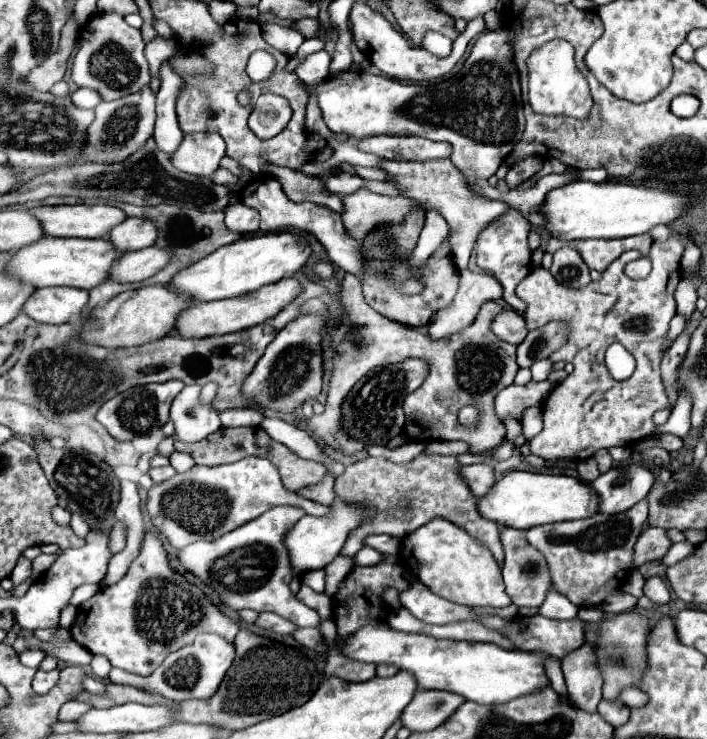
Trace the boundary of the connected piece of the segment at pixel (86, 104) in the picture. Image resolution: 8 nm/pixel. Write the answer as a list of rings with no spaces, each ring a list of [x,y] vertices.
[[[77,88],[71,94],[71,100],[75,100],[75,104],[79,104],[79,108],[95,108],[103,98],[93,88]]]

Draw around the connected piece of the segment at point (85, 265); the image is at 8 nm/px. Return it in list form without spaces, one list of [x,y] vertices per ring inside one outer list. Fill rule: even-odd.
[[[45,236],[43,240],[29,244],[27,248],[21,248],[13,254],[9,272],[13,276],[19,276],[19,280],[37,284],[37,288],[45,286],[73,286],[91,290],[103,282],[109,280],[109,272],[113,264],[121,258],[121,250],[117,250],[111,240],[99,238],[99,240],[83,240],[83,238],[53,238]]]

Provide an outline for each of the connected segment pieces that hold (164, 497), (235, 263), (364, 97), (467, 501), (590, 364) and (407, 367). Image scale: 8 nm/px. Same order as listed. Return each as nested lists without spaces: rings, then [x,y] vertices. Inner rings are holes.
[[[243,458],[227,466],[193,466],[171,480],[155,484],[149,490],[147,510],[153,526],[175,546],[185,548],[197,540],[215,540],[245,522],[261,516],[273,506],[299,506],[311,516],[327,516],[329,508],[307,500],[287,488],[279,480],[277,468],[267,458]]]
[[[269,232],[269,234],[251,236],[251,238],[241,238],[233,244],[227,244],[215,250],[211,256],[203,258],[199,264],[193,264],[181,270],[171,280],[171,284],[175,284],[175,288],[179,288],[181,292],[187,292],[189,296],[195,296],[195,300],[199,302],[235,298],[235,296],[255,292],[265,284],[275,284],[287,276],[297,274],[301,268],[309,264],[311,256],[313,256],[313,250],[301,236],[293,232]]]
[[[509,28],[481,34],[461,72],[433,86],[405,84],[389,76],[351,70],[331,76],[315,88],[323,120],[331,132],[343,132],[353,140],[375,134],[445,140],[453,146],[453,164],[467,176],[471,188],[481,194],[475,178],[493,176],[513,152],[525,128],[511,36]]]
[[[419,454],[413,462],[399,466],[389,462],[387,458],[365,458],[345,468],[341,476],[337,476],[335,490],[337,498],[343,502],[355,504],[375,504],[377,516],[367,524],[359,526],[343,546],[343,556],[355,556],[363,548],[363,540],[371,534],[391,534],[403,536],[411,534],[419,526],[427,524],[433,518],[447,518],[457,526],[469,530],[475,538],[483,540],[483,544],[493,552],[495,560],[503,562],[503,546],[499,544],[499,524],[483,518],[477,512],[477,498],[471,494],[465,480],[459,476],[461,464],[457,456],[427,456]]]
[[[667,240],[667,242],[653,242],[651,246],[651,260],[653,270],[645,280],[631,280],[625,276],[625,266],[631,260],[641,258],[637,250],[629,250],[621,254],[603,274],[601,280],[592,281],[583,290],[563,288],[555,282],[549,270],[545,268],[533,268],[531,274],[517,286],[517,296],[527,302],[525,310],[525,322],[529,330],[541,328],[543,324],[551,320],[563,320],[569,326],[569,340],[563,348],[551,354],[551,360],[565,360],[573,362],[575,370],[553,388],[549,398],[543,404],[543,430],[529,442],[531,452],[535,456],[541,456],[543,460],[557,460],[557,458],[569,458],[569,460],[585,460],[591,458],[601,448],[613,448],[613,446],[625,446],[631,442],[639,442],[647,436],[655,434],[653,414],[657,410],[663,410],[667,406],[665,388],[659,374],[659,364],[663,358],[663,352],[669,348],[667,332],[669,322],[675,316],[675,298],[673,292],[679,282],[679,260],[683,254],[683,244],[679,240]],[[621,342],[637,360],[637,370],[631,378],[617,382],[611,378],[607,366],[605,366],[605,350],[613,344]]]
[[[409,358],[399,364],[371,370],[351,388],[341,406],[341,424],[343,430],[347,430],[347,436],[361,440],[365,446],[369,444],[385,446],[391,438],[399,436],[405,424],[401,404],[409,392],[417,390],[423,384],[427,374],[429,374],[429,364],[421,358]]]

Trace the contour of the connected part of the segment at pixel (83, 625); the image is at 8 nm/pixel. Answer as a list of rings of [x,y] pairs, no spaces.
[[[145,532],[141,550],[127,574],[117,584],[101,588],[99,594],[83,602],[69,632],[73,640],[91,654],[105,656],[111,666],[145,676],[151,674],[167,654],[191,644],[197,634],[215,632],[233,640],[239,628],[239,622],[219,612],[199,586],[187,582],[183,574],[171,568],[161,538]]]

